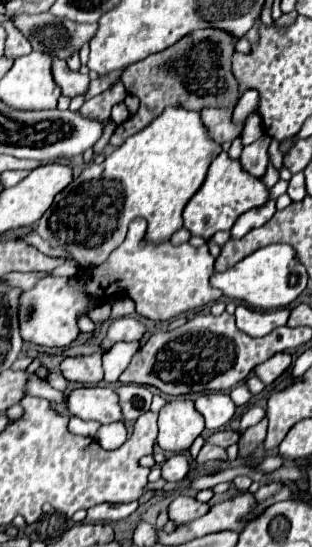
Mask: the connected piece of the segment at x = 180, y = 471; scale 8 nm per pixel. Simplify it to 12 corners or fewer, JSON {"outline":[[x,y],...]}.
{"outline":[[182,453],[162,463],[162,479],[182,481],[188,475],[188,461]]}

